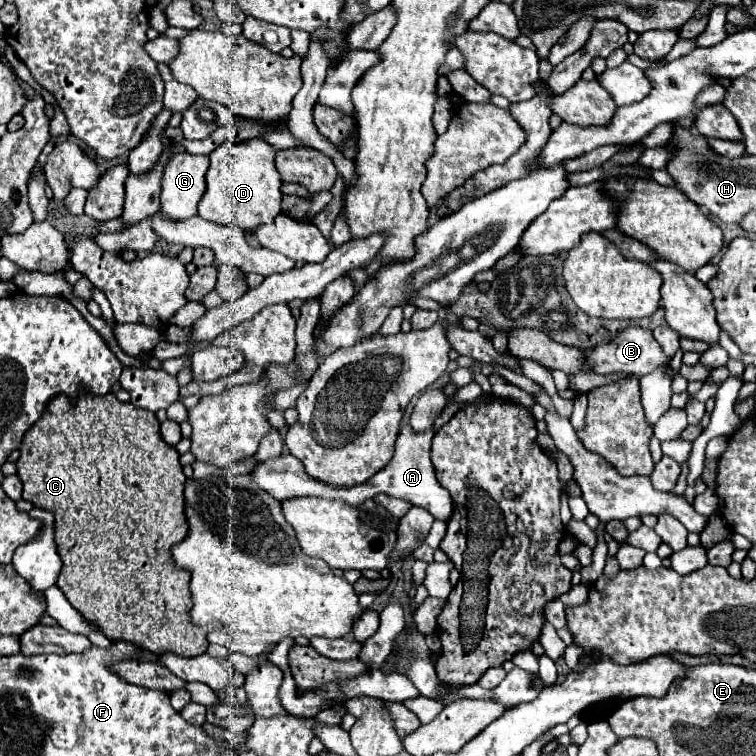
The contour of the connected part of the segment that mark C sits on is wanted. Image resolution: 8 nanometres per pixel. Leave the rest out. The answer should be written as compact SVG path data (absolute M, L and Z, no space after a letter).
M83 394L77 398L75 406L71 406L69 398L57 396L45 408L41 420L37 420L35 426L27 430L19 450L21 450L21 458L17 460L17 470L19 470L17 476L23 482L23 498L33 502L39 508L47 508L55 516L55 544L57 544L59 556L63 560L63 568L57 578L57 586L59 586L59 590L63 590L65 598L71 600L71 606L75 610L79 610L87 618L87 622L103 628L103 634L111 642L117 642L119 638L123 638L123 642L135 642L135 646L143 646L145 652L151 652L157 656L161 656L165 652L173 652L177 656L189 658L189 656L199 656L199 654L207 652L207 648L209 648L209 642L205 638L207 632L203 628L195 626L189 618L189 608L191 608L189 578L191 578L191 574L189 574L189 570L179 568L171 556L171 548L175 544L179 544L183 538L187 538L187 530L189 530L187 518L185 518L185 498L183 498L183 488L185 488L187 478L181 470L177 450L163 442L155 414L149 410L135 408L129 402L123 404L113 394L107 394L107 396Z

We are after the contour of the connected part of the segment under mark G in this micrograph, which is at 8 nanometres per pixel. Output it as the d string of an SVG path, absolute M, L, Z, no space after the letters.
M175 154L163 168L161 208L163 218L187 220L197 214L197 204L205 194L205 172L209 158L199 154Z

